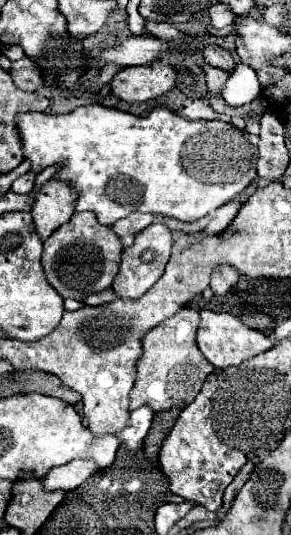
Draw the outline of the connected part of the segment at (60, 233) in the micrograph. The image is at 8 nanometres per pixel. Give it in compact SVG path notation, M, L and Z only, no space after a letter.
M89 211L75 213L65 225L61 225L43 243L45 277L63 299L71 297L71 299L83 301L85 297L111 287L119 271L121 251L123 251L121 239L113 233L111 227L101 225L95 213L89 213Z

